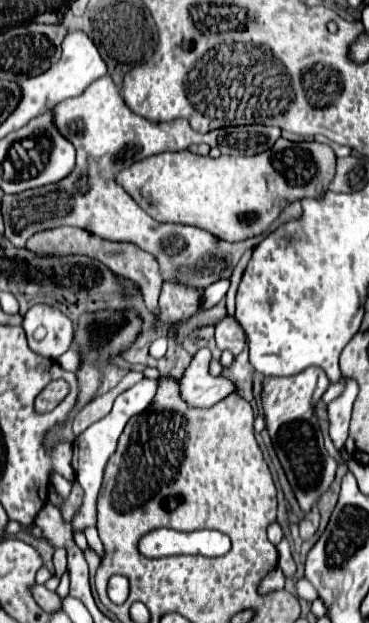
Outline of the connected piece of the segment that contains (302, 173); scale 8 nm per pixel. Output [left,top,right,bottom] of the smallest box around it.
[116,138,336,240]

